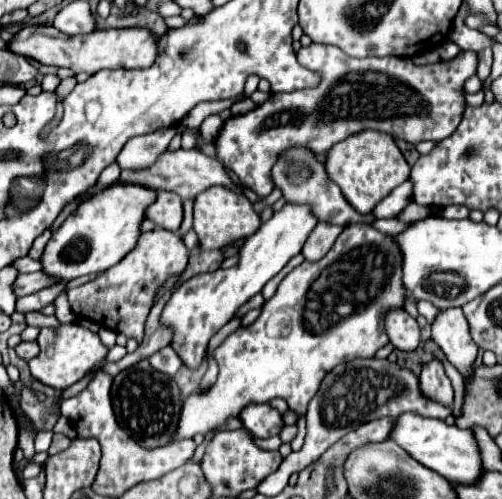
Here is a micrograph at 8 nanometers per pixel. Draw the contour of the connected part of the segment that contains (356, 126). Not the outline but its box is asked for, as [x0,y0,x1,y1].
[216,43,478,197]

